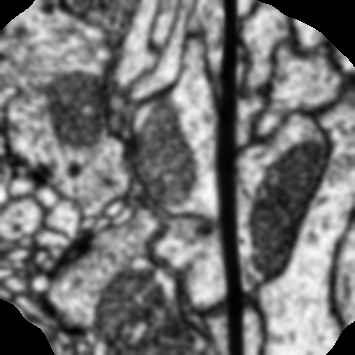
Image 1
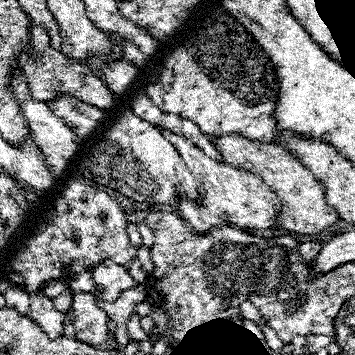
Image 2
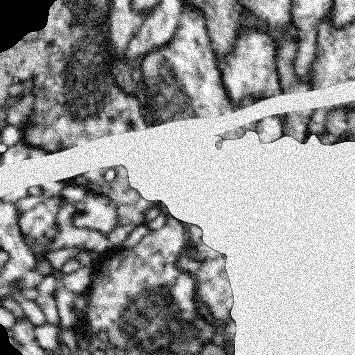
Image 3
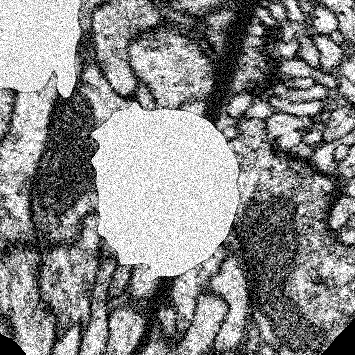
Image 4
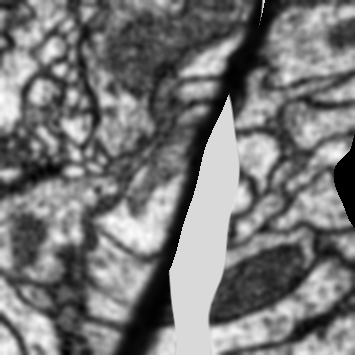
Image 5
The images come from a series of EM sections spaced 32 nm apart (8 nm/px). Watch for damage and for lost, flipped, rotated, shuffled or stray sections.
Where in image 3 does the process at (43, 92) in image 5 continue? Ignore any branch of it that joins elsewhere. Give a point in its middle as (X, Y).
(34, 223)

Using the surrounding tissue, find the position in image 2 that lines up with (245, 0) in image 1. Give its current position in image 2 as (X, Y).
(72, 1)

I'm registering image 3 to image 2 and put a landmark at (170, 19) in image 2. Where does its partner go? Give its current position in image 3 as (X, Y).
(337, 61)

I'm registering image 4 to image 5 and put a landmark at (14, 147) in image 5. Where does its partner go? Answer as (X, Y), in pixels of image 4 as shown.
(312, 67)

